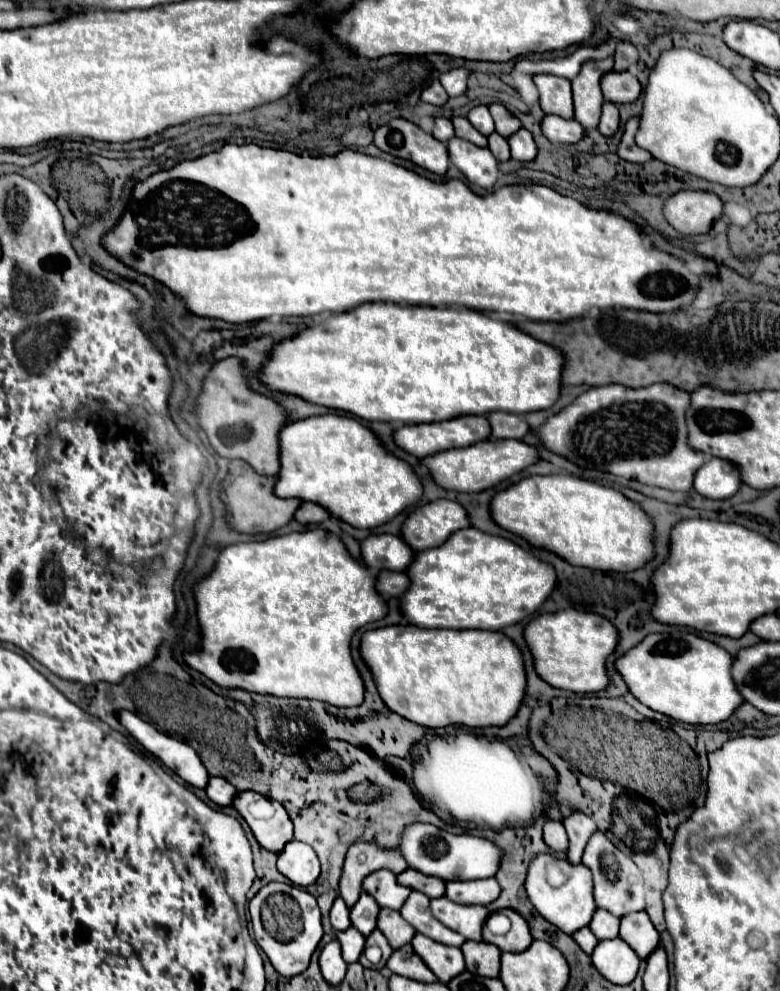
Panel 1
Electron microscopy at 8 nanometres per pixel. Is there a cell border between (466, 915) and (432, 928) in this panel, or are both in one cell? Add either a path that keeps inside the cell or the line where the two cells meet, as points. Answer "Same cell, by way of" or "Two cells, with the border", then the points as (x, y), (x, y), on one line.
Two cells, with the border (431, 899), (430, 910), (432, 914), (444, 926), (464, 936), (466, 941)

